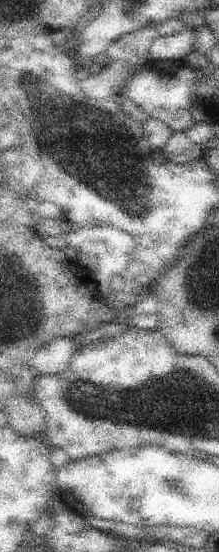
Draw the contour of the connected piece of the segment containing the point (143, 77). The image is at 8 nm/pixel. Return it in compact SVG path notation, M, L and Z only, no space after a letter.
M149 58L140 73L125 86L124 93L119 97L119 103L130 99L146 117L160 119L174 132L187 133L194 124L190 107L197 79L199 79L199 73L190 68L183 59L152 60Z

